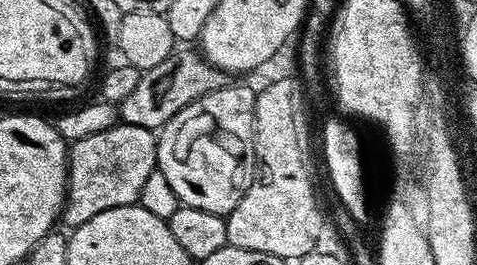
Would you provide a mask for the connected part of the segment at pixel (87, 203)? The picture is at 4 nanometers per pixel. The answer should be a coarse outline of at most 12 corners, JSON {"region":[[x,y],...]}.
{"region":[[118,123],[71,142],[62,210],[77,229],[137,204],[157,134]]}

